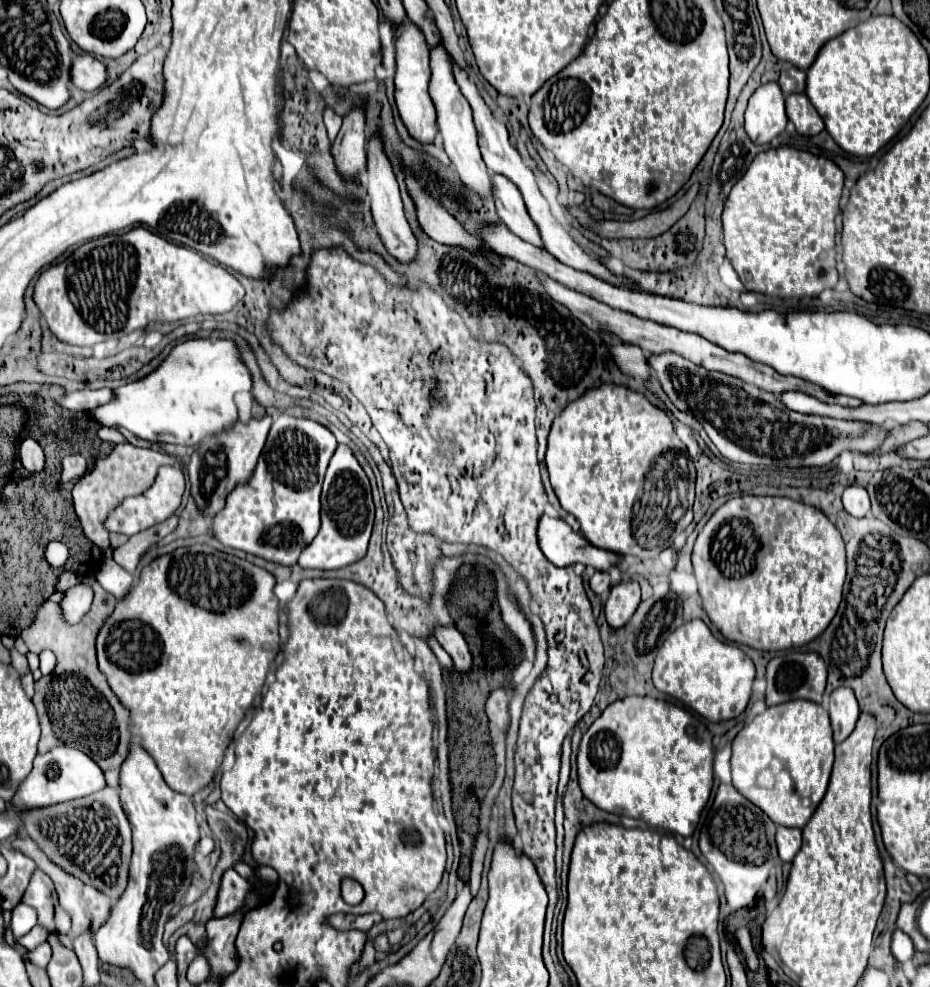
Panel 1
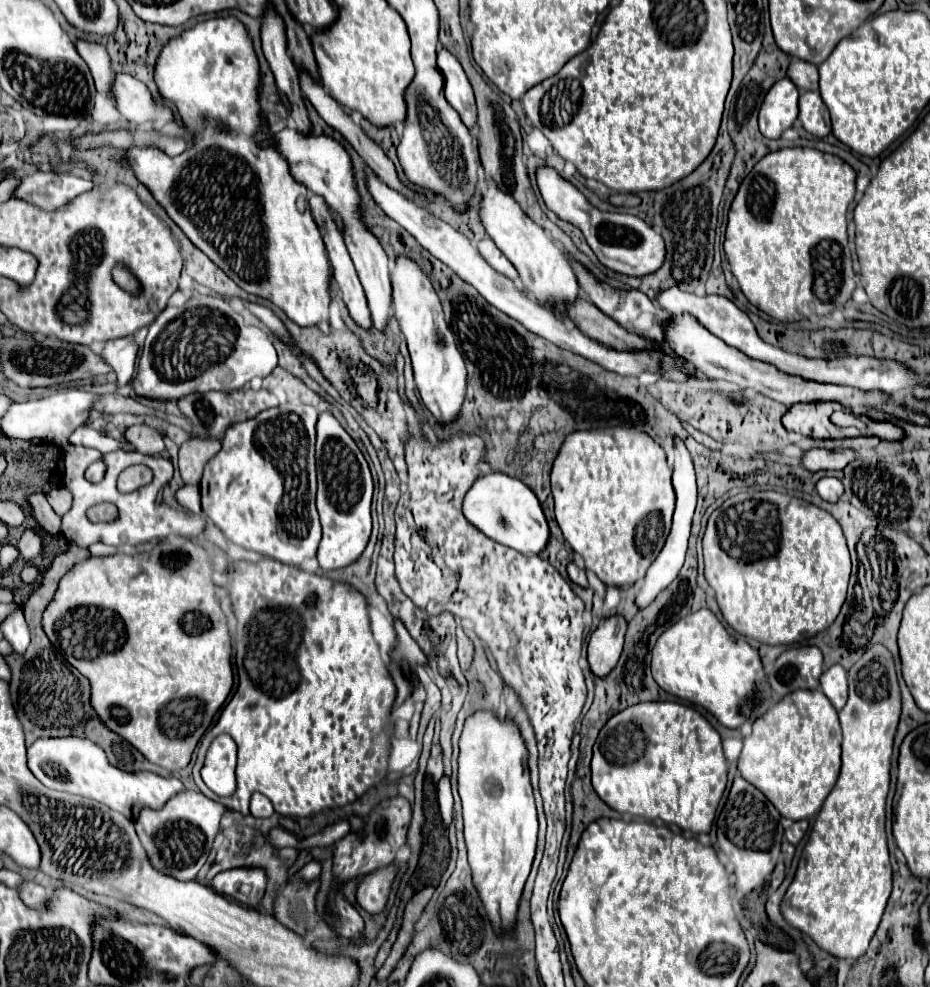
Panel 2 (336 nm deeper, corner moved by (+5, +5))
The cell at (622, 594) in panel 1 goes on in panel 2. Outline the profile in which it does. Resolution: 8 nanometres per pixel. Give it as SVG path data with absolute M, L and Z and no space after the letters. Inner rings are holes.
M620 615L608 617L592 633L588 643L588 663L596 677L606 677L618 663L626 633L626 621Z

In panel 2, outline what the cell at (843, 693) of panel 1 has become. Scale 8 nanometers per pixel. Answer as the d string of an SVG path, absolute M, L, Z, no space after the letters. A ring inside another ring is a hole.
M832 665L830 669L826 669L820 677L820 687L836 711L840 711L846 705L848 683L846 683L846 669L842 665Z

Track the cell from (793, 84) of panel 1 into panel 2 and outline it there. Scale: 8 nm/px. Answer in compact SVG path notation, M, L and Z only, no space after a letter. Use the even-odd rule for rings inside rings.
M792 59L790 67L788 67L788 77L802 91L818 91L818 67L808 61Z

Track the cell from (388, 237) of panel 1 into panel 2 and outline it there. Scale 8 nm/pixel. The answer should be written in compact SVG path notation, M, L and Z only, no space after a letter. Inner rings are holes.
M408 257L396 259L392 269L392 289L394 289L392 297L394 297L396 319L408 343L414 381L422 405L436 417L438 423L448 425L456 421L456 417L460 415L466 397L466 365L462 353L458 351L456 337L444 319L440 299L434 293L430 279Z

